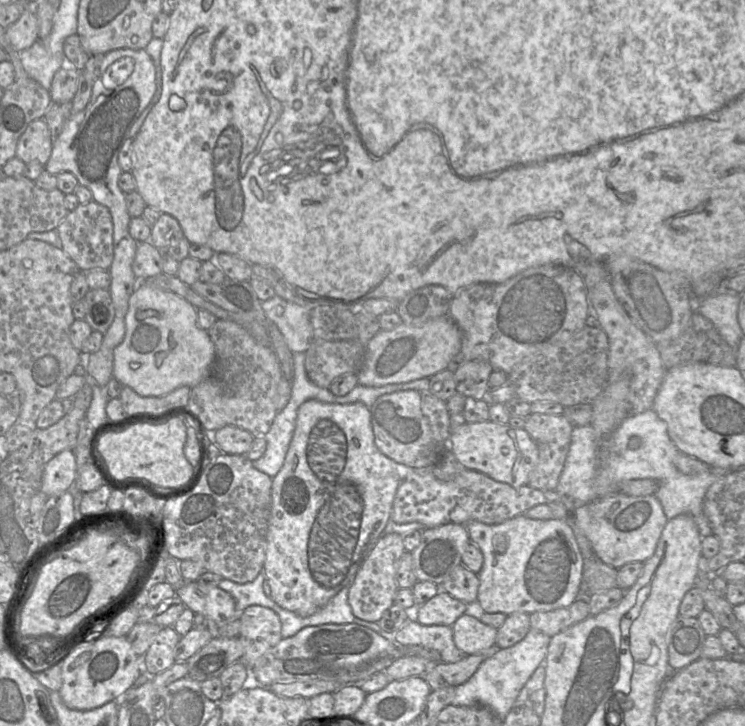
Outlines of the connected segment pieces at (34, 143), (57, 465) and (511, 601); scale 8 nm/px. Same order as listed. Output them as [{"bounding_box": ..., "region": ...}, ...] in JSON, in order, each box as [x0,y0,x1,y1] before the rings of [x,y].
[{"bounding_box":[15,119,53,165],"region":[[[36,119],[28,124],[19,137],[15,156],[24,163],[37,161],[45,165],[52,153],[53,141],[45,120]]]},{"bounding_box":[41,450,77,497],"region":[[[64,450],[46,464],[41,489],[48,497],[58,495],[72,488],[76,479],[77,464],[74,452]]]},{"bounding_box":[467,515,585,613],"region":[[[518,515],[501,524],[487,525],[470,521],[467,527],[470,541],[479,547],[484,561],[478,573],[479,589],[477,601],[486,613],[534,613],[551,611],[570,606],[577,598],[582,597],[583,570],[585,560],[580,552],[573,528],[563,519],[539,520]]]}]

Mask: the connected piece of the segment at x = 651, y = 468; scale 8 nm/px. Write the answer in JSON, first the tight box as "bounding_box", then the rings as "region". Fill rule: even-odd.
{"bounding_box":[556,409,729,538],"region":[[[652,409],[643,413],[630,415],[625,418],[619,427],[605,439],[599,439],[589,424],[586,426],[574,426],[571,434],[570,448],[566,457],[564,468],[560,475],[556,491],[568,497],[574,508],[603,498],[613,493],[619,493],[619,484],[627,480],[653,479],[658,482],[655,497],[660,501],[668,520],[681,514],[687,514],[695,521],[702,538],[712,535],[709,521],[703,513],[703,501],[708,488],[729,470],[717,470],[709,468],[697,475],[685,475],[677,470],[672,459],[680,452],[669,438],[667,424],[659,418]],[[632,436],[640,438],[641,443],[636,449],[628,448],[628,441]]]}

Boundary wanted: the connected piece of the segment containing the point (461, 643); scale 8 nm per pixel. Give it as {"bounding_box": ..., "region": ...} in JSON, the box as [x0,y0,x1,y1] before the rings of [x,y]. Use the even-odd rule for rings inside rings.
{"bounding_box":[452,614,497,655],"region":[[[463,614],[452,628],[454,643],[465,655],[489,654],[497,649],[497,629],[472,615]]]}

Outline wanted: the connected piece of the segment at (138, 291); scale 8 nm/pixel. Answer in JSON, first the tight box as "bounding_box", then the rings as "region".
{"bounding_box":[113,281,215,396],"region":[[[139,281],[129,298],[125,316],[125,336],[114,349],[113,377],[140,396],[162,396],[175,389],[196,386],[206,379],[215,360],[214,344],[208,332],[198,325],[198,309],[179,295]]]}

